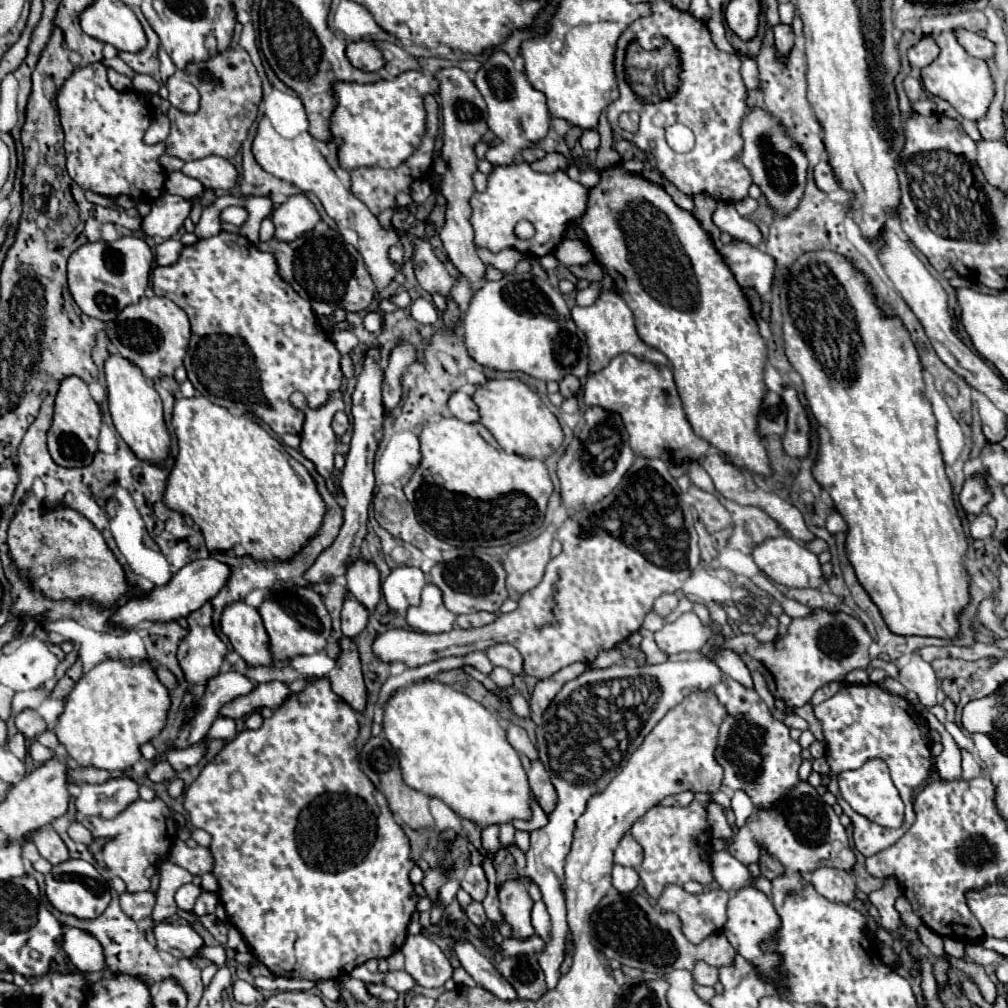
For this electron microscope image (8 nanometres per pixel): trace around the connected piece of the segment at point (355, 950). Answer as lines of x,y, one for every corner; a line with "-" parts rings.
316,679
308,685
308,689
294,693
280,709
274,711
270,719
264,719
260,729
256,731
244,729
232,741
228,741
224,749
202,769
198,779
184,793
184,809
188,811
192,825
204,829
212,837
210,843
210,853
214,857
212,873
218,879
220,901
226,909
226,915
230,923
238,927
238,931
246,939
252,955
260,959
260,963
264,963
276,977
300,977
318,983
320,979
326,981
350,973
356,965
362,965
368,959
390,957
402,947
406,939
406,927
410,923
412,913
416,911
418,897
408,879
408,871
414,867
410,859
408,837
394,821
384,795
360,771
356,737
358,737
356,713
330,689
328,679

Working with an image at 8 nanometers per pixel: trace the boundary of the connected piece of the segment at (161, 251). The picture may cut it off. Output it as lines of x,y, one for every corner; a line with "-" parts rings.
166,239
156,247
156,263
158,265
174,265
178,261
178,255
182,251
182,243
176,239

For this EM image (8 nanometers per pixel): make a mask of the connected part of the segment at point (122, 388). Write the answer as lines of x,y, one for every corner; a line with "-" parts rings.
112,355
104,367
108,383
108,405
116,431
132,453
152,465
162,465
170,453
170,433
162,417
162,399
156,389
146,381
142,371
130,361

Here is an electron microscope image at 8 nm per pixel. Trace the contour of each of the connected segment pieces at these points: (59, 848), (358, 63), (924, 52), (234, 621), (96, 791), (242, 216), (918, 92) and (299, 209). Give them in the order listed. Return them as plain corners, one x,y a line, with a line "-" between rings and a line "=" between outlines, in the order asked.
50,825
36,831
34,841
36,841
36,847
38,847
40,855
44,859
48,859
52,865
58,865
58,863
62,863
62,861
66,861
70,857
64,841
58,837
58,833
=
350,41
346,47
346,57
356,69
362,69
362,71
372,73
372,71
380,71
384,67
382,53
372,43
366,43
366,41
360,41
360,43
=
924,37
920,43
916,43
910,51
908,51
908,59
912,67
926,67
930,65
934,59
938,57
938,45
934,43
932,37
=
236,601
228,605
222,613
222,631
228,635
234,651
252,667
270,667
274,663
268,649
268,633
262,625
260,613
=
112,777
106,783
80,785
80,795
76,797
76,809
82,815
96,815
102,819
114,819
132,801
136,801
140,783
132,777
=
228,207
220,213
220,219
226,221
226,223
234,223
234,225
242,225
246,219
248,219
248,213
244,207
=
906,77
906,79
904,79
904,91
906,91
910,103
918,101
918,99
922,97
922,93
924,93
920,81
916,81
916,79
912,79
912,77
=
290,195
272,215
270,219
276,225
278,241
294,241
306,231
312,231
320,221
320,215
314,203
304,195

